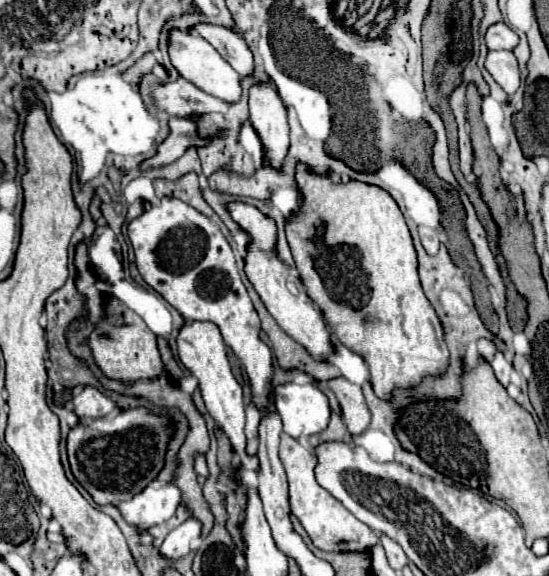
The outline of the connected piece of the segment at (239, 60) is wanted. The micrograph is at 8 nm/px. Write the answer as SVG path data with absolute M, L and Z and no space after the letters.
M205 22L195 24L193 32L197 32L201 38L205 38L241 76L253 74L251 50L247 48L247 44L243 42L243 38L237 32L233 32L225 26L205 24Z

